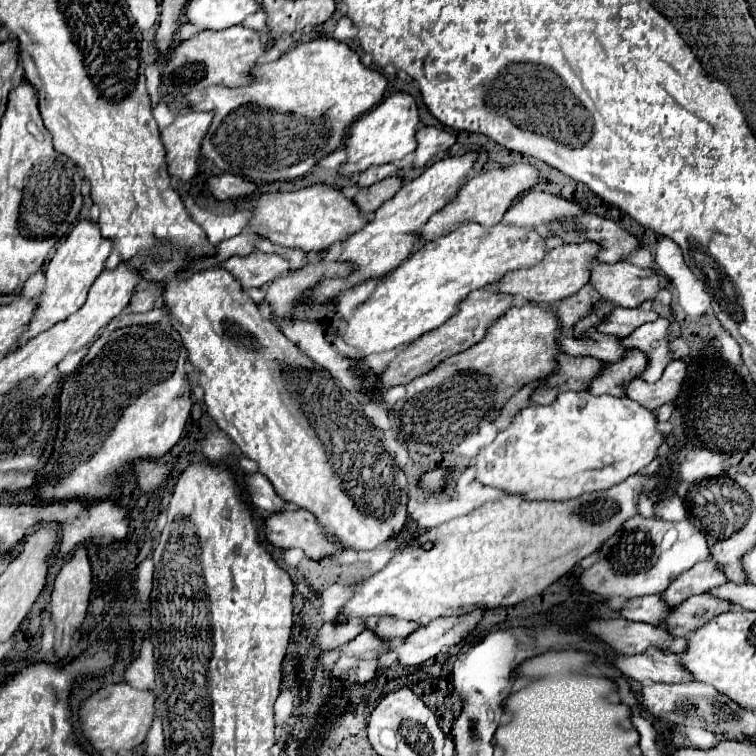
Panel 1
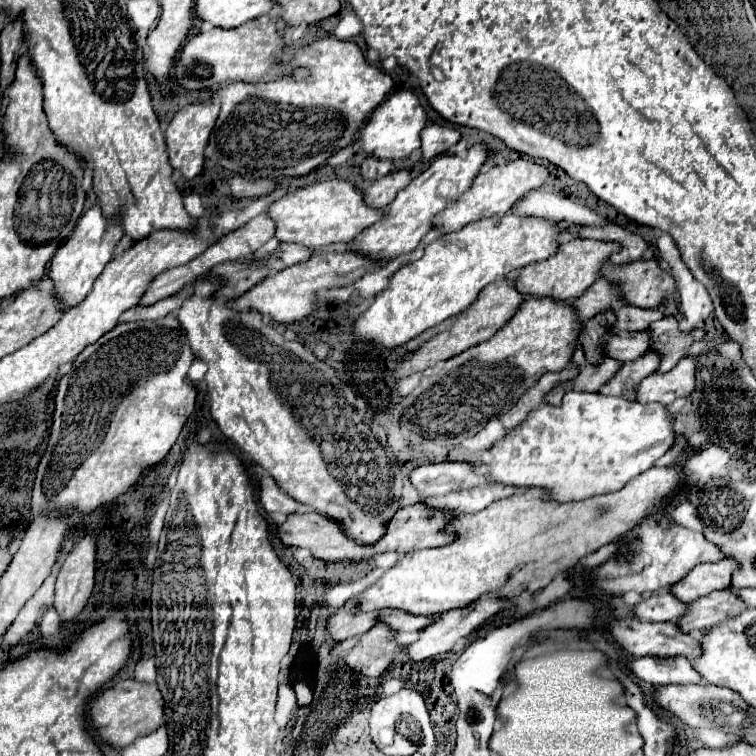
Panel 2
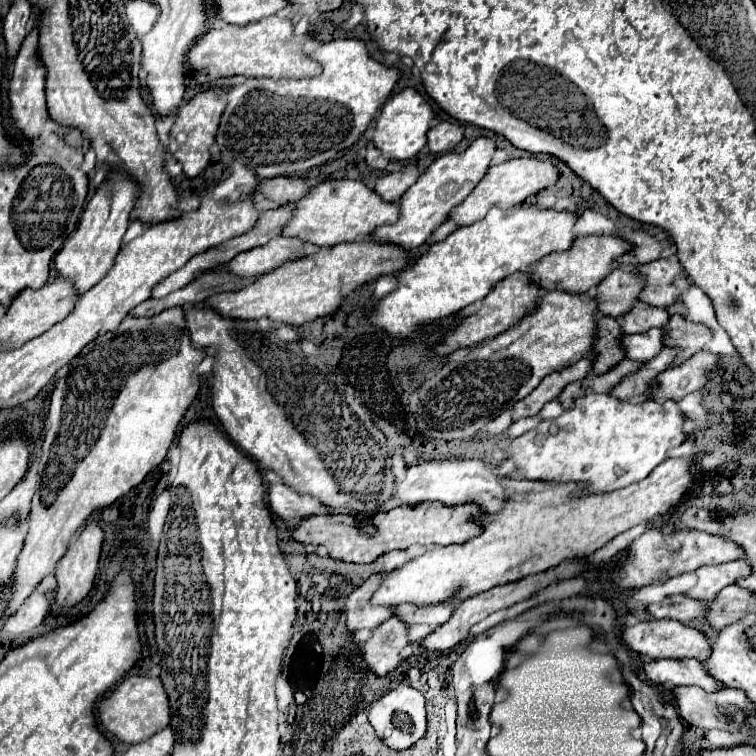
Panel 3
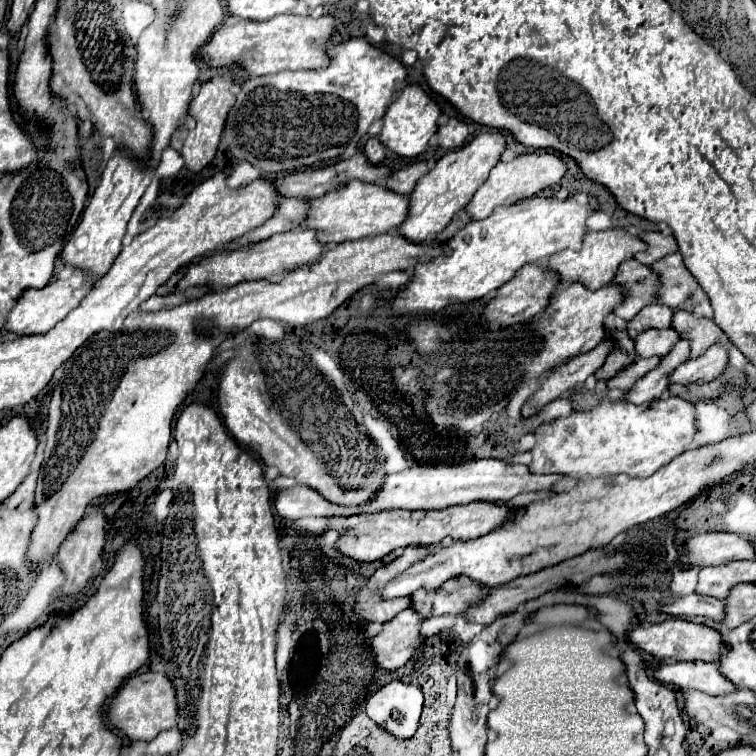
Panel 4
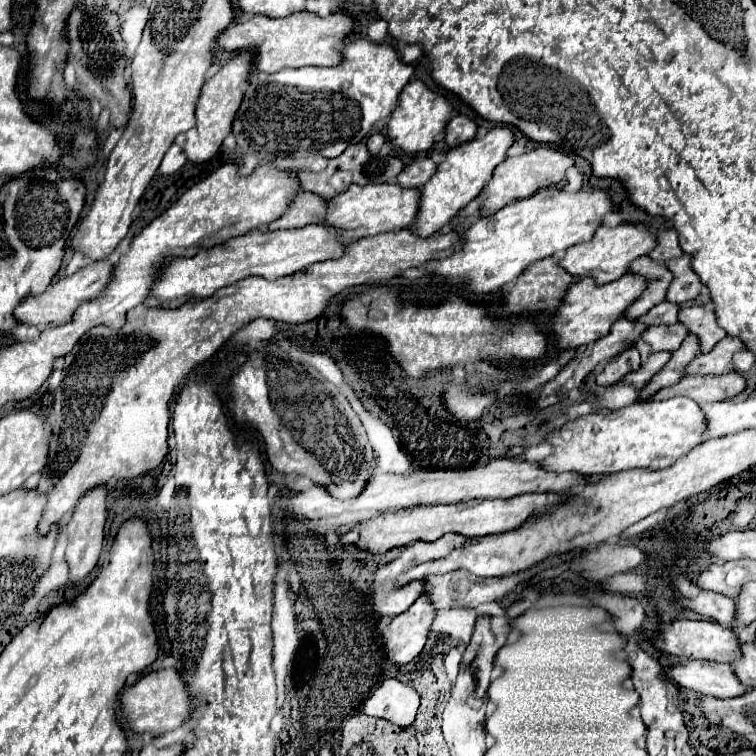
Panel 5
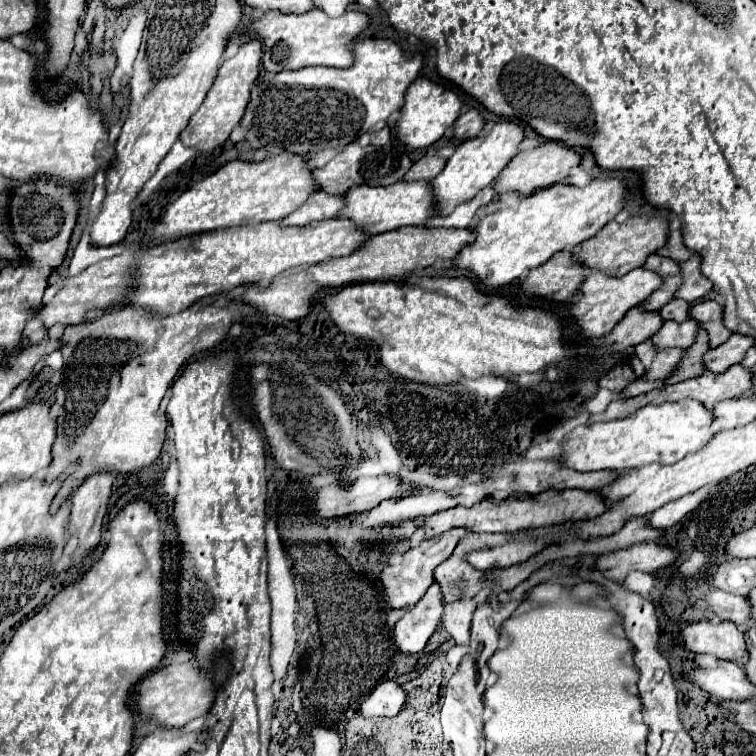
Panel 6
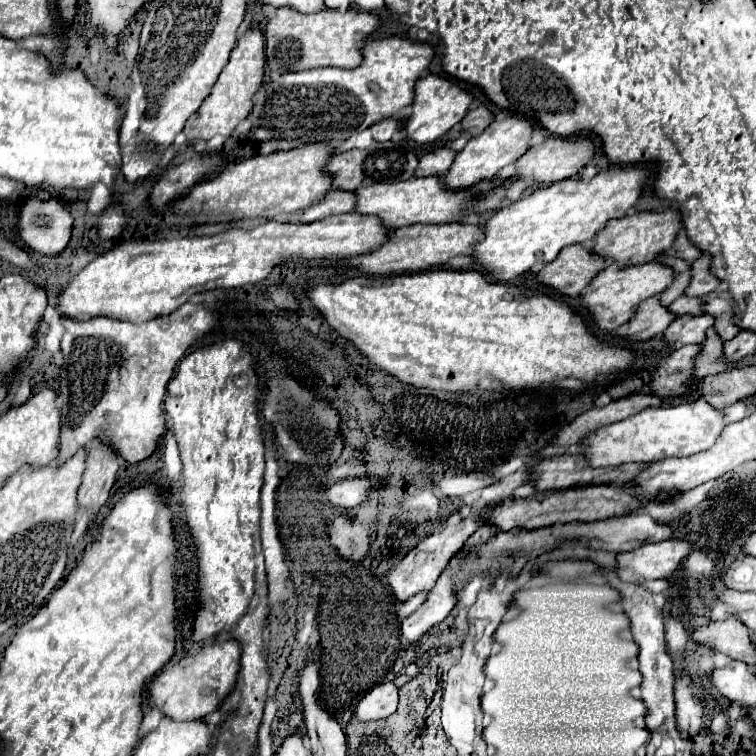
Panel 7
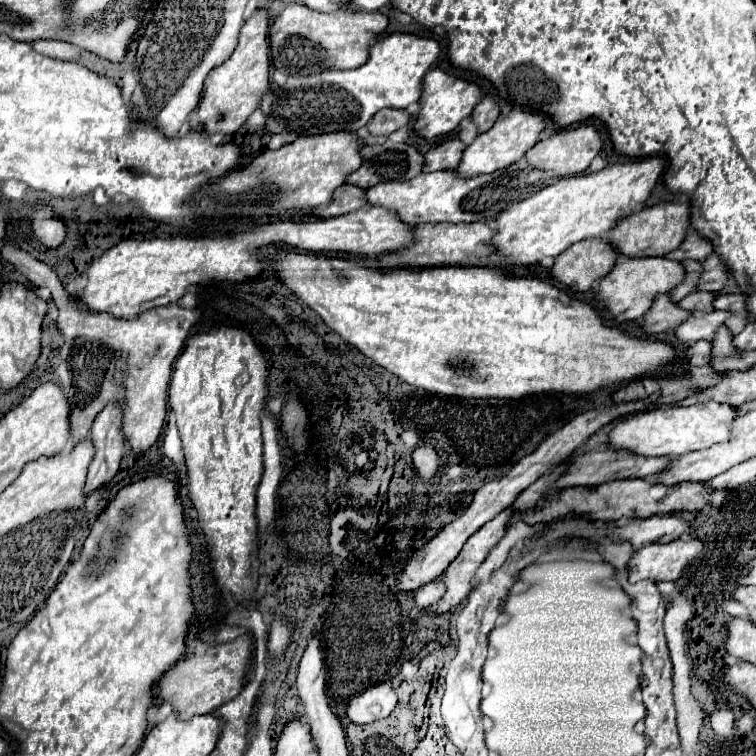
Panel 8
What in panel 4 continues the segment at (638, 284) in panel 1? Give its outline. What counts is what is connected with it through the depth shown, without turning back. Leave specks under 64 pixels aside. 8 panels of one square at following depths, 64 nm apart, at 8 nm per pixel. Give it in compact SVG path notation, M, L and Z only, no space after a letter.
M678 252L672 256L666 256L664 260L658 260L656 264L652 264L652 268L656 268L660 276L664 276L664 284L660 284L658 304L678 308L698 288L698 282L690 276Z

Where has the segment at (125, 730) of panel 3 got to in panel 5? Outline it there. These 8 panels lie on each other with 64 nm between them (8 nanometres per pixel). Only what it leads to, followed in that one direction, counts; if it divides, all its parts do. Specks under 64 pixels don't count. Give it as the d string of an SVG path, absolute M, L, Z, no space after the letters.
M166 668L158 672L144 674L136 680L136 684L127 687L121 694L119 704L122 706L121 716L130 724L130 730L136 734L150 732L152 736L160 736L162 732L174 730L184 724L190 716L190 696L184 692L184 682L176 670Z

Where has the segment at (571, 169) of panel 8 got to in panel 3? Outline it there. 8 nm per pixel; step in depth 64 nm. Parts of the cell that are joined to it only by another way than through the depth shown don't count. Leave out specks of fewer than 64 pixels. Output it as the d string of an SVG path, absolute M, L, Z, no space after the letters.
M538 158L508 160L504 164L488 168L488 172L484 174L484 180L480 180L480 184L466 196L464 202L456 206L456 210L452 210L452 216L448 216L448 220L452 220L458 226L474 224L476 220L482 220L492 206L508 210L510 206L522 204L528 196L534 196L542 188L552 186L556 180L558 180L558 172L550 160L538 160Z

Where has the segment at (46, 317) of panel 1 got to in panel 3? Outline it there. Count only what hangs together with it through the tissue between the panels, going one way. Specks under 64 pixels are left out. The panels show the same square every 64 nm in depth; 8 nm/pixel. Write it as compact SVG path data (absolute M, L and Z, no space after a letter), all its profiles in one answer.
M114 172L108 180L102 182L102 186L82 212L76 232L64 242L64 246L54 256L54 268L58 276L70 280L78 296L86 294L112 268L114 258L120 252L122 236L128 228L128 216L138 198L136 194L138 194L136 182L124 176L124 172Z

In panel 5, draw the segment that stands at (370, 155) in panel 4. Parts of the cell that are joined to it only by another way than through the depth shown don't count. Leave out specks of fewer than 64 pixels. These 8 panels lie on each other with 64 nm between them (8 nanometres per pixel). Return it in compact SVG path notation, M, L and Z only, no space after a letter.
M374 132L374 134L368 138L368 142L366 142L368 152L372 152L372 156L378 156L380 148L384 146L384 142L386 142L386 136L380 134L380 132Z

